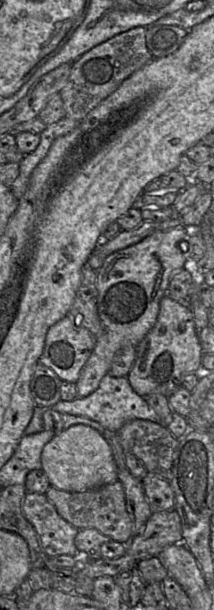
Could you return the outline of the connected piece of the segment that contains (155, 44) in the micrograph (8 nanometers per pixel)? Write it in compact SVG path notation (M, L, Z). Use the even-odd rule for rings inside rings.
M150 25L146 28L146 44L153 58L173 54L182 45L188 32L173 25Z

